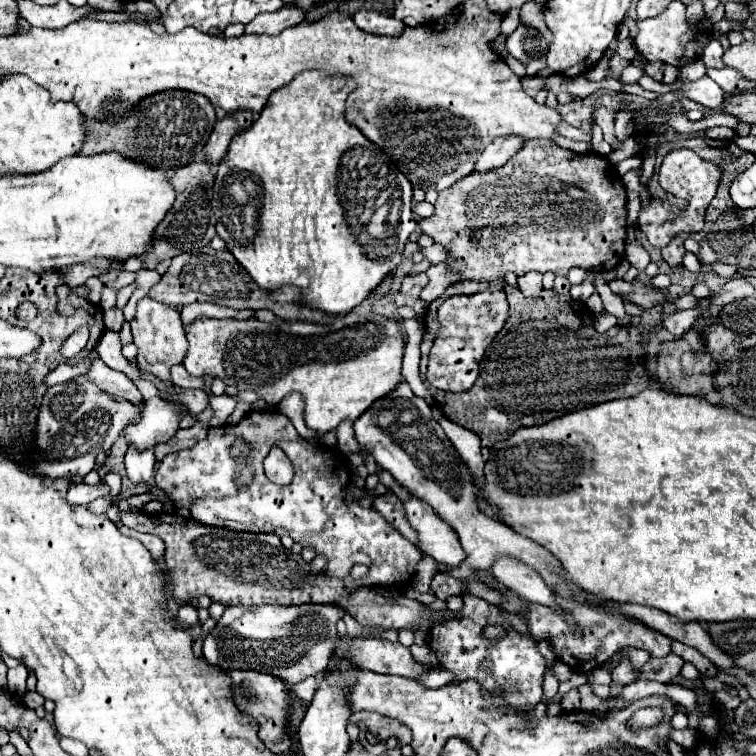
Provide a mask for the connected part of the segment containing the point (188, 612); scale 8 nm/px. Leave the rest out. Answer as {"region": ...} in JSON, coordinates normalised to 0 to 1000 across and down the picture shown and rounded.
{"region":[[[242,799],[239,804],[237,804],[237,817],[234,817],[234,823],[242,828],[242,831],[253,831],[253,828],[258,828],[263,820],[261,820],[261,804],[255,804],[253,799]]]}

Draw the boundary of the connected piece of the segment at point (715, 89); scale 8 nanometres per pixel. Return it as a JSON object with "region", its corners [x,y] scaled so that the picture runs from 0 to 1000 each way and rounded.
{"region":[[[930,101],[922,108],[906,111],[898,116],[903,122],[906,130],[914,130],[925,138],[930,138],[938,148],[956,148],[956,138],[959,138],[959,122],[954,119],[954,114],[940,106],[938,101]]]}

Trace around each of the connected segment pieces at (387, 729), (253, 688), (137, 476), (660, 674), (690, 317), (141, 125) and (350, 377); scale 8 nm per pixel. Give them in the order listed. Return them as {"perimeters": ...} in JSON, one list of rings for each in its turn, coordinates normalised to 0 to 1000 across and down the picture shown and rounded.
{"perimeters":[[[[470,942],[470,944],[464,944],[462,955],[485,958],[485,966],[501,979],[512,979],[515,974],[525,974],[530,979],[530,984],[541,984],[544,981],[541,966],[530,955],[515,952],[512,947],[504,947],[499,942]]],[[[303,886],[300,894],[308,899],[306,913],[308,913],[308,926],[324,947],[332,947],[340,960],[343,960],[343,976],[364,995],[364,997],[390,997],[393,989],[385,984],[382,974],[377,971],[377,955],[380,955],[380,939],[385,931],[382,913],[377,902],[366,894],[348,892],[348,889],[335,889],[335,886]]],[[[176,593],[168,595],[165,619],[173,638],[202,638],[205,630],[202,595],[192,595],[192,598],[176,598]]],[[[890,862],[882,865],[880,870],[861,870],[853,878],[853,894],[848,894],[848,899],[869,899],[869,902],[885,905],[888,899],[893,899],[898,894],[903,878],[906,878],[906,873],[901,873]]],[[[922,410],[893,413],[893,415],[888,415],[888,418],[877,418],[877,431],[880,431],[890,444],[903,444],[906,439],[914,437],[919,421],[922,421]]],[[[218,119],[192,127],[181,140],[176,140],[173,151],[173,159],[160,161],[112,156],[112,188],[104,204],[126,206],[134,201],[155,201],[163,209],[224,230],[255,212],[269,212],[269,193],[284,167],[284,143],[271,127],[245,119]]],[[[470,415],[448,418],[438,429],[417,429],[401,423],[369,423],[345,426],[340,421],[313,423],[279,423],[261,421],[247,437],[250,463],[247,479],[242,481],[253,497],[282,497],[292,500],[300,511],[313,511],[316,516],[337,516],[343,526],[353,534],[366,537],[385,519],[396,519],[403,529],[403,561],[419,574],[433,574],[446,566],[454,556],[472,556],[478,545],[493,529],[517,519],[530,503],[530,476],[533,476],[533,444],[530,434],[520,421],[507,421],[499,415]]]]}

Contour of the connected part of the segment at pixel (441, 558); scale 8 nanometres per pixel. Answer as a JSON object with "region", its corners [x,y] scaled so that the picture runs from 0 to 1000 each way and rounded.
{"region":[[[541,659],[533,664],[536,683],[544,698],[554,706],[554,725],[575,738],[581,746],[604,751],[615,738],[615,730],[604,714],[604,706],[575,683],[573,672],[554,659]]]}

